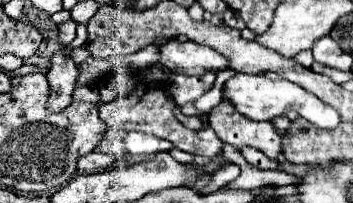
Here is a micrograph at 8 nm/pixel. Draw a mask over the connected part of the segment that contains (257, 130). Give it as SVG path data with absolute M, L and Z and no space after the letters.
M224 100L208 116L210 128L218 134L224 144L234 146L236 150L252 146L274 160L282 154L280 134L270 122L256 122L244 118L242 114L236 114L236 110L232 110L230 102Z

